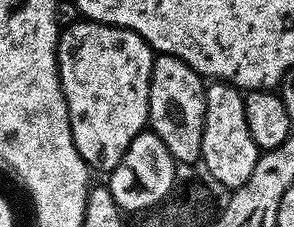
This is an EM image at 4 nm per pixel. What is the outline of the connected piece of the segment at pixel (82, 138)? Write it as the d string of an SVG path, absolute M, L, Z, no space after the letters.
M77 19L77 24L65 27L56 44L56 65L60 67L60 85L64 91L64 101L68 107L68 121L74 138L74 146L89 169L96 168L103 174L111 173L118 162L122 162L122 154L126 154L126 146L134 142L138 133L149 127L148 95L150 94L150 74L154 53L137 32L128 28L115 28L113 24L99 24L96 20Z

